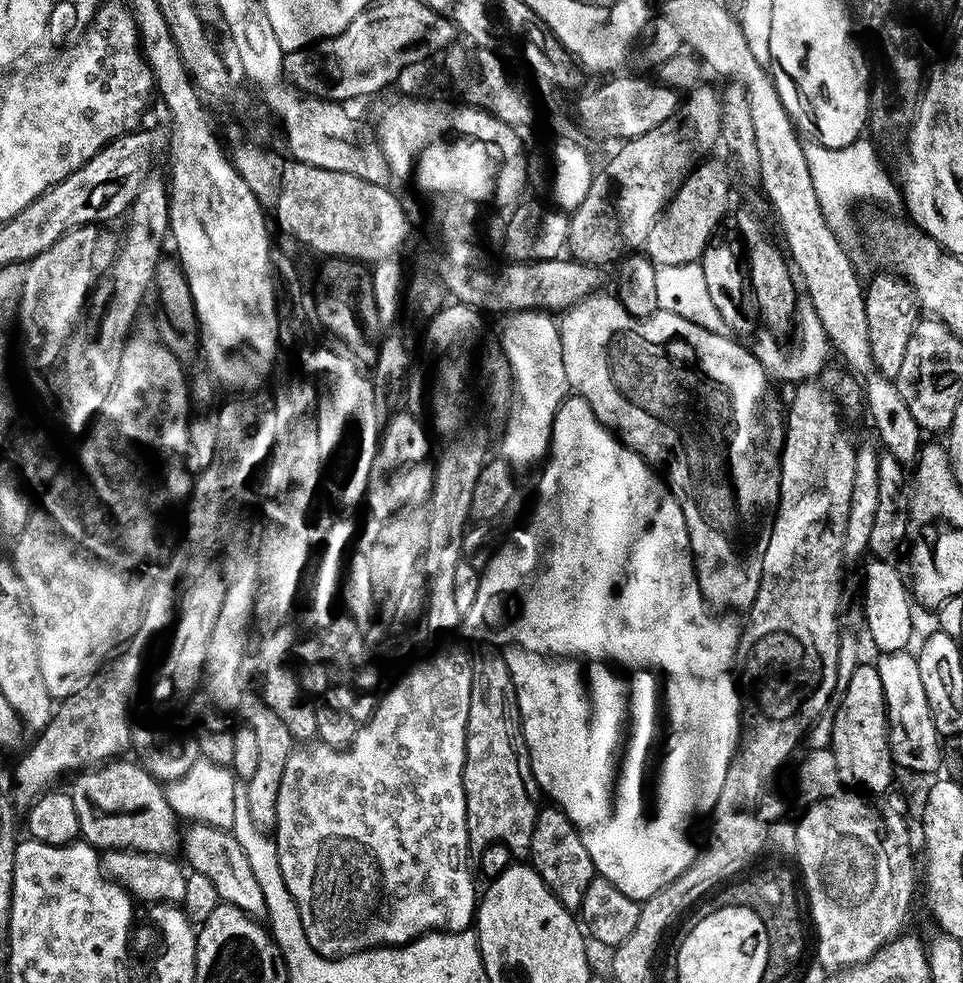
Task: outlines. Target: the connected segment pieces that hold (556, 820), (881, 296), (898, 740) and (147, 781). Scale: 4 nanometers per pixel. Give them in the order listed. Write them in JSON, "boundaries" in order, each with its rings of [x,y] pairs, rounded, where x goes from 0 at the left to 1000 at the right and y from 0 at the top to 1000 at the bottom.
{"boundaries":[[[[562,821],[557,828],[550,879],[561,890],[563,897],[567,897],[571,909],[575,909],[575,914],[579,914],[586,924],[601,926],[604,922],[604,909],[609,909],[609,901],[613,901],[620,885],[617,877],[613,877],[613,869],[609,869],[609,861],[604,861],[604,852],[592,832],[588,832],[582,822],[568,821]]],[[[918,275],[915,281],[900,290],[897,306],[899,307],[899,328],[903,328],[903,348],[906,362],[910,365],[911,375],[917,377],[923,385],[939,374],[939,369],[945,366],[947,345],[957,325],[957,314],[948,295],[937,282]]],[[[946,662],[920,663],[909,668],[908,674],[912,686],[916,690],[916,702],[918,703],[918,712],[922,715],[922,731],[925,737],[924,752],[926,754],[926,763],[928,772],[936,782],[944,781],[947,785],[968,785],[982,769],[982,761],[978,756],[978,750],[972,731],[966,718],[966,710],[962,704],[955,672],[950,666],[946,667]]],[[[117,771],[107,777],[78,786],[73,801],[77,828],[81,828],[83,850],[101,865],[134,863],[136,867],[155,867],[173,871],[184,866],[189,842],[173,818],[167,795],[144,776],[133,771]]]]}

